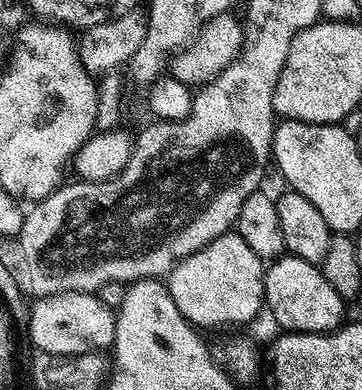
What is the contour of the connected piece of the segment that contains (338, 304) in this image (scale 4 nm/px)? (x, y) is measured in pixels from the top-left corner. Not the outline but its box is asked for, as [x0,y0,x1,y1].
[264,253,345,334]

